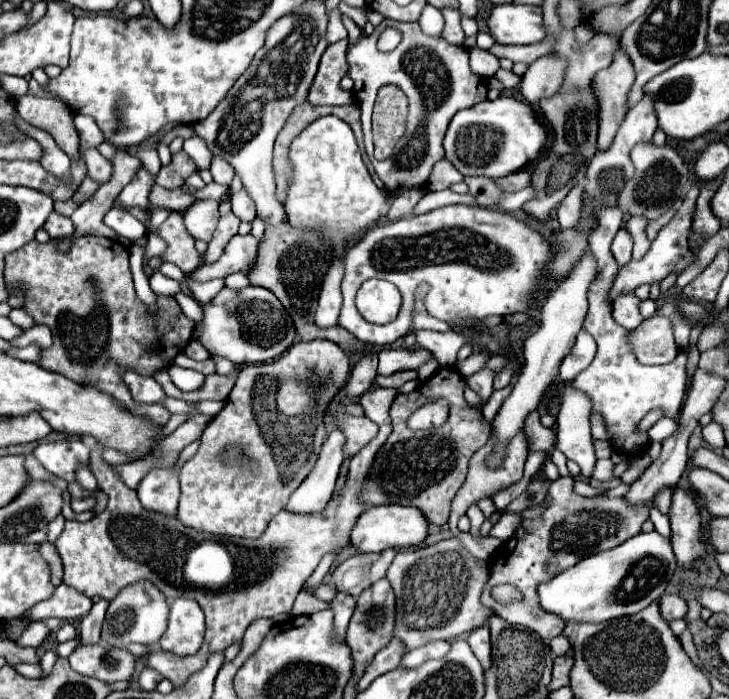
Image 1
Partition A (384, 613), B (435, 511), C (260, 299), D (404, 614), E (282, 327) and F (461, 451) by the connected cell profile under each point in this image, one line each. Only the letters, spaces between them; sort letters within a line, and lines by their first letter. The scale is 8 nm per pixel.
A
B F
C E
D

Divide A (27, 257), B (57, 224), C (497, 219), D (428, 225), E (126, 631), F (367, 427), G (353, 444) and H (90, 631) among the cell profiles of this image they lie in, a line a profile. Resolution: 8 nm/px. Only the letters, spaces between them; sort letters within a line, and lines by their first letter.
A
B
C D
E
F G
H

